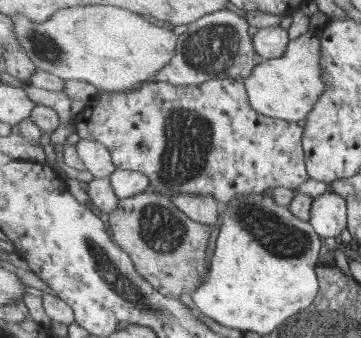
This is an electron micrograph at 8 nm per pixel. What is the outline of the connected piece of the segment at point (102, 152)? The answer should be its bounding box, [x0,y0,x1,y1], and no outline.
[76,136,117,177]

